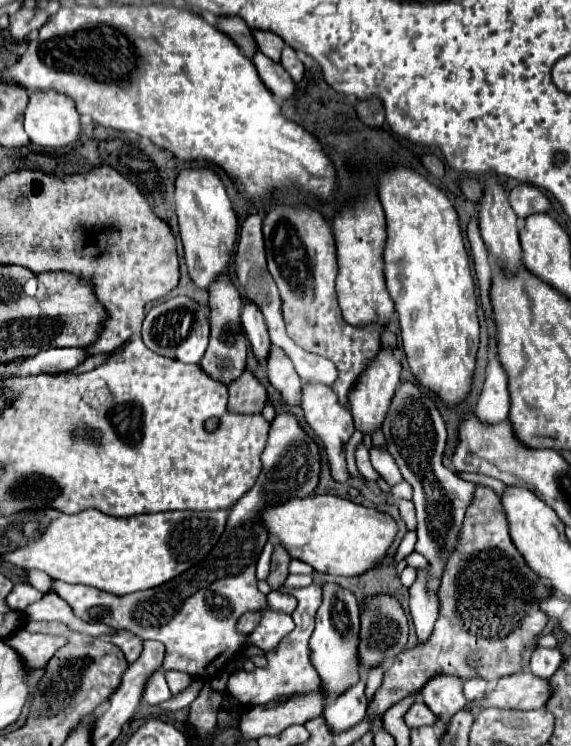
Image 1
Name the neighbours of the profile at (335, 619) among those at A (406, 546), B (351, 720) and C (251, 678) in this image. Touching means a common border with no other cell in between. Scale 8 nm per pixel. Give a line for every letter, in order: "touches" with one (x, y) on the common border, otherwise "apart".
A: apart
B: touches (347, 689)
C: touches (310, 638)

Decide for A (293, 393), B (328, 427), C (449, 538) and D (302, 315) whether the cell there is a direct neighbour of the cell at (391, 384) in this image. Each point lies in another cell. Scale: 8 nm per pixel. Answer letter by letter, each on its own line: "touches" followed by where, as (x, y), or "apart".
A: apart
B: touches (352, 417)
C: touches (389, 406)
D: touches (360, 377)

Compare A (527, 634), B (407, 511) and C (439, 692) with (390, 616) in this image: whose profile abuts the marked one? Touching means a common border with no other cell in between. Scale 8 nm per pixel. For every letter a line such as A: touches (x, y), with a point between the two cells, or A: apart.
A: touches (397, 655)
B: apart
C: apart

